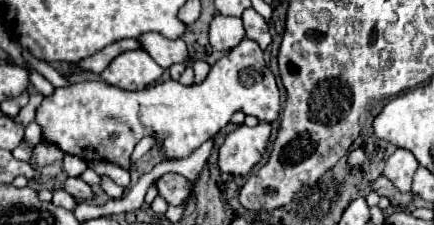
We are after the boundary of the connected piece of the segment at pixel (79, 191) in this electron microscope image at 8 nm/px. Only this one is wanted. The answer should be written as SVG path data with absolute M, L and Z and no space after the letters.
M67 176L67 180L65 180L65 190L67 190L73 198L77 198L77 200L87 200L87 198L93 196L91 186L85 184L85 182L83 182L81 178L77 178L77 176Z

